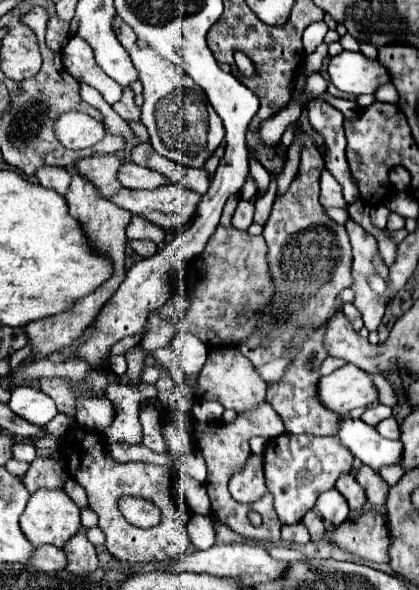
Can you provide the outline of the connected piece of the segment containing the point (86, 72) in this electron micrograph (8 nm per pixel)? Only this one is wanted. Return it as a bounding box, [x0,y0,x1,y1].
[61,37,123,105]

